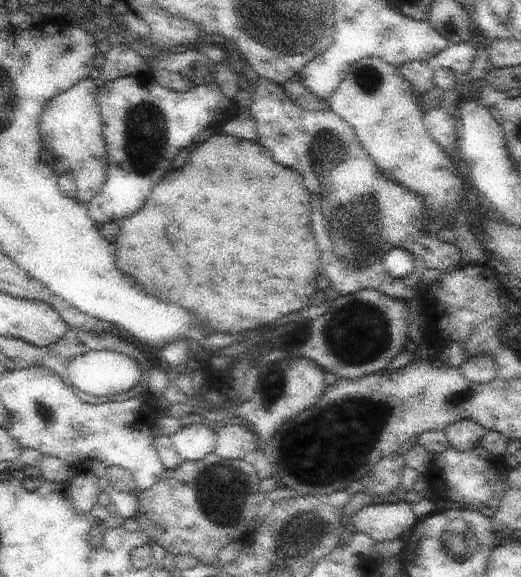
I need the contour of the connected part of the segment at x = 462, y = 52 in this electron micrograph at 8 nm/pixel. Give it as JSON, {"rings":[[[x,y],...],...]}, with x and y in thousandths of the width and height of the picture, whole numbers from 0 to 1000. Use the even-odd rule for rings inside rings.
{"rings":[[[904,75],[866,76],[860,85],[831,95],[820,107],[837,123],[845,118],[866,120],[879,130],[898,127],[906,120],[914,85]]]}

